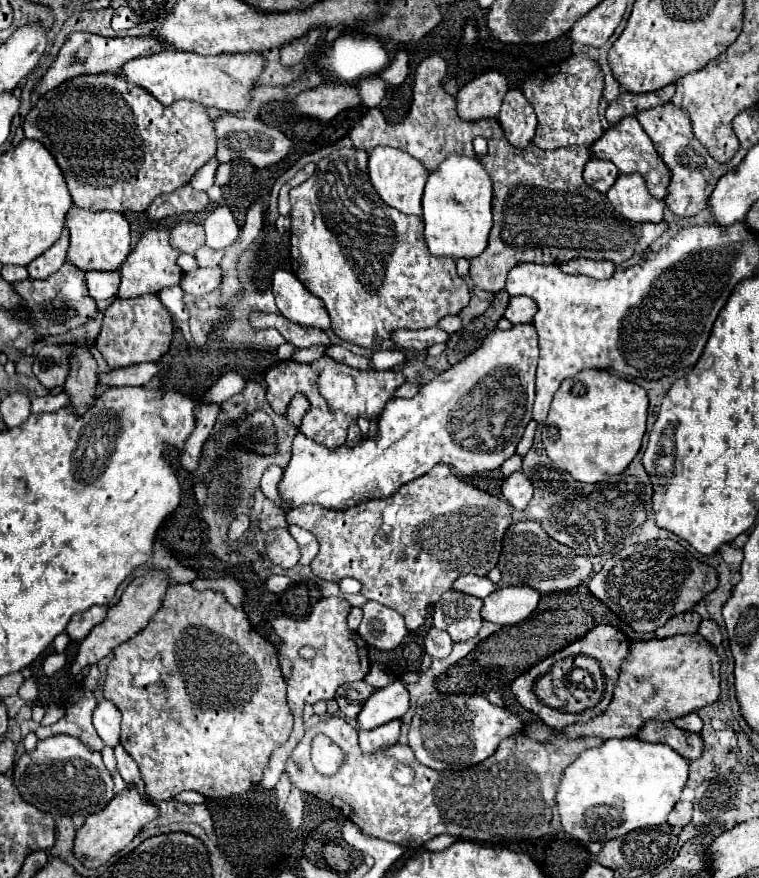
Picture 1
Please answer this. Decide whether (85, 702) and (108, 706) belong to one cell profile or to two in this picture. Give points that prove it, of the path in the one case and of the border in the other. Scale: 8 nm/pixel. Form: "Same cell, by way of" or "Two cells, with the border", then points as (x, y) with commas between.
Two cells, with the border (97, 704), (93, 712), (92, 722), (100, 739), (102, 739), (105, 746)

